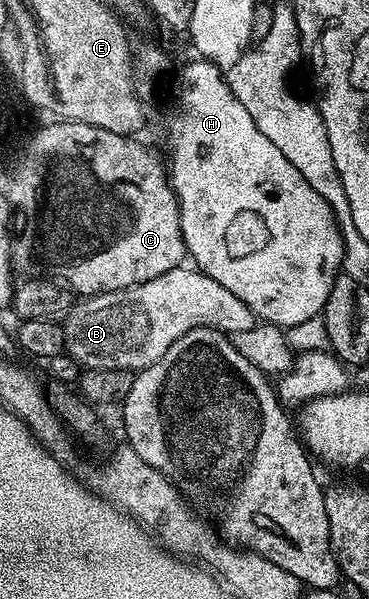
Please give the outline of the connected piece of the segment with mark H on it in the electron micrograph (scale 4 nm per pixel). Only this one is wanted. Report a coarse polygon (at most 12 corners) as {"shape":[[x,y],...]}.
{"shape":[[220,66],[176,81],[166,168],[191,264],[261,322],[323,314],[330,203]]}

